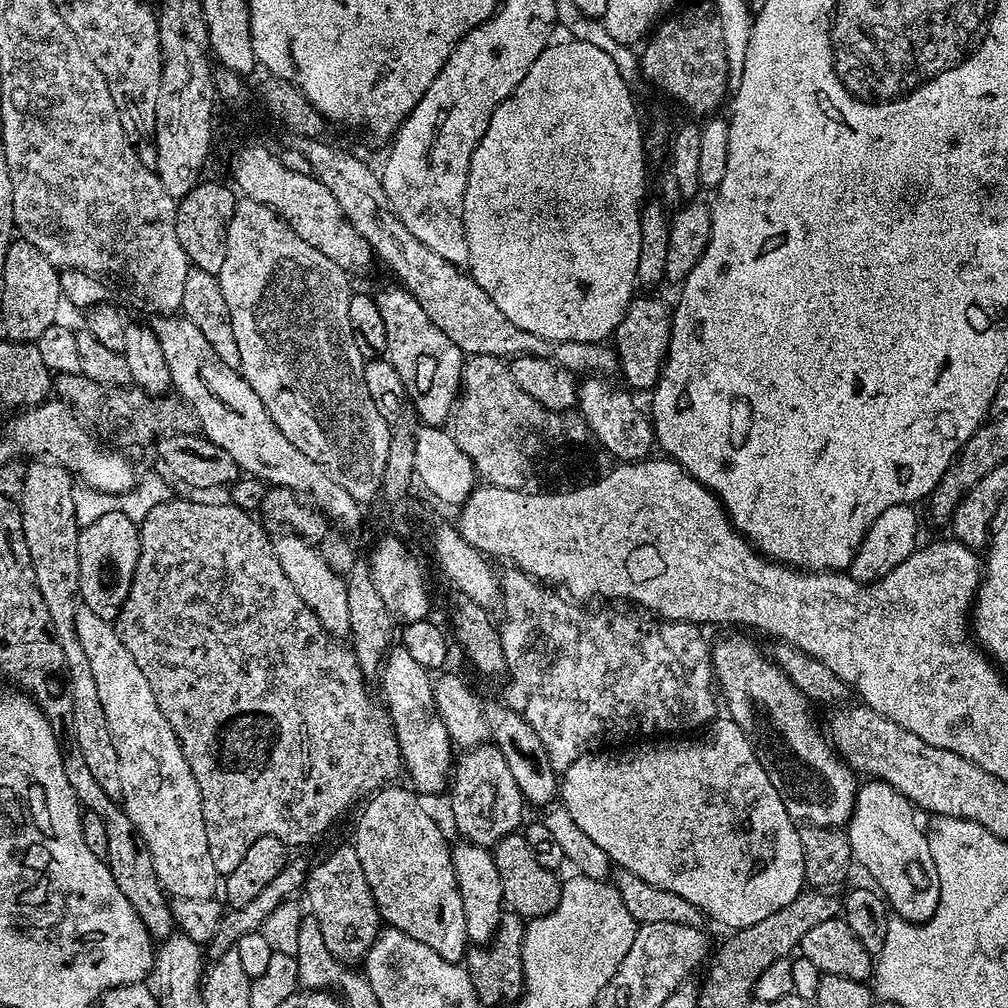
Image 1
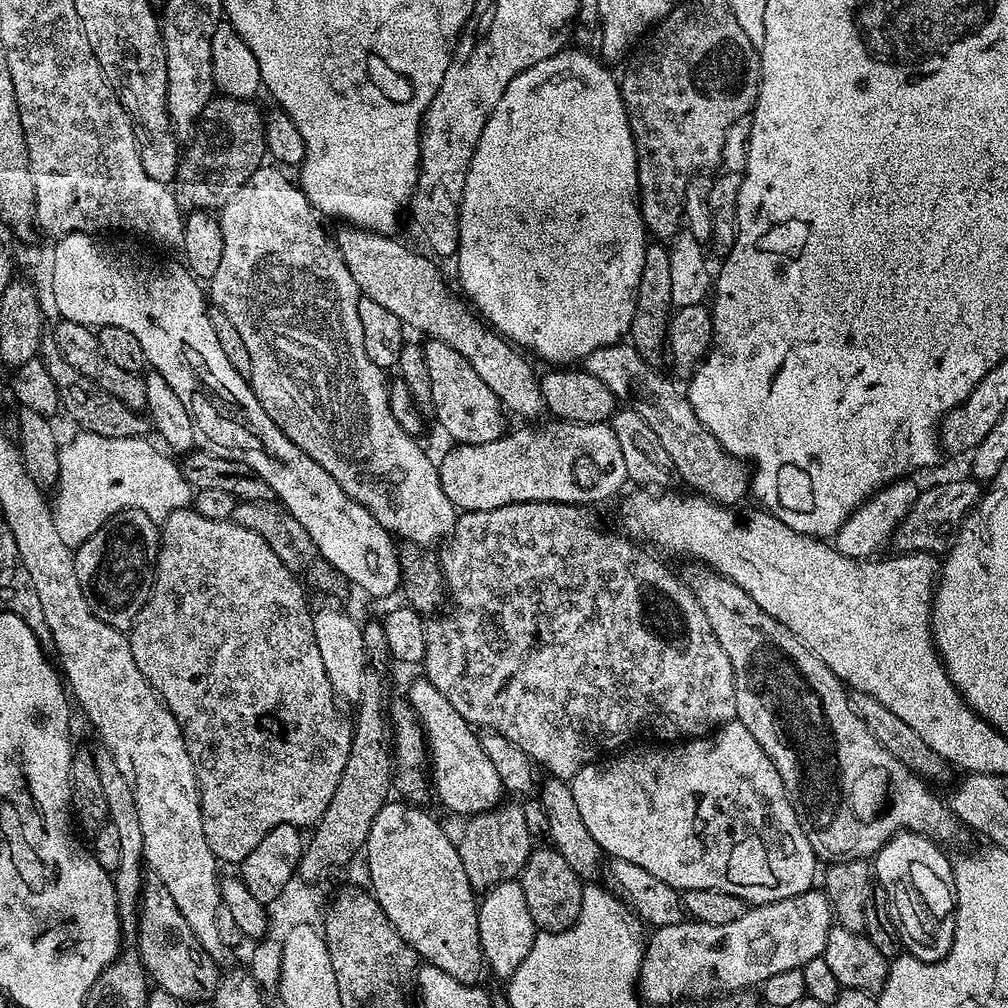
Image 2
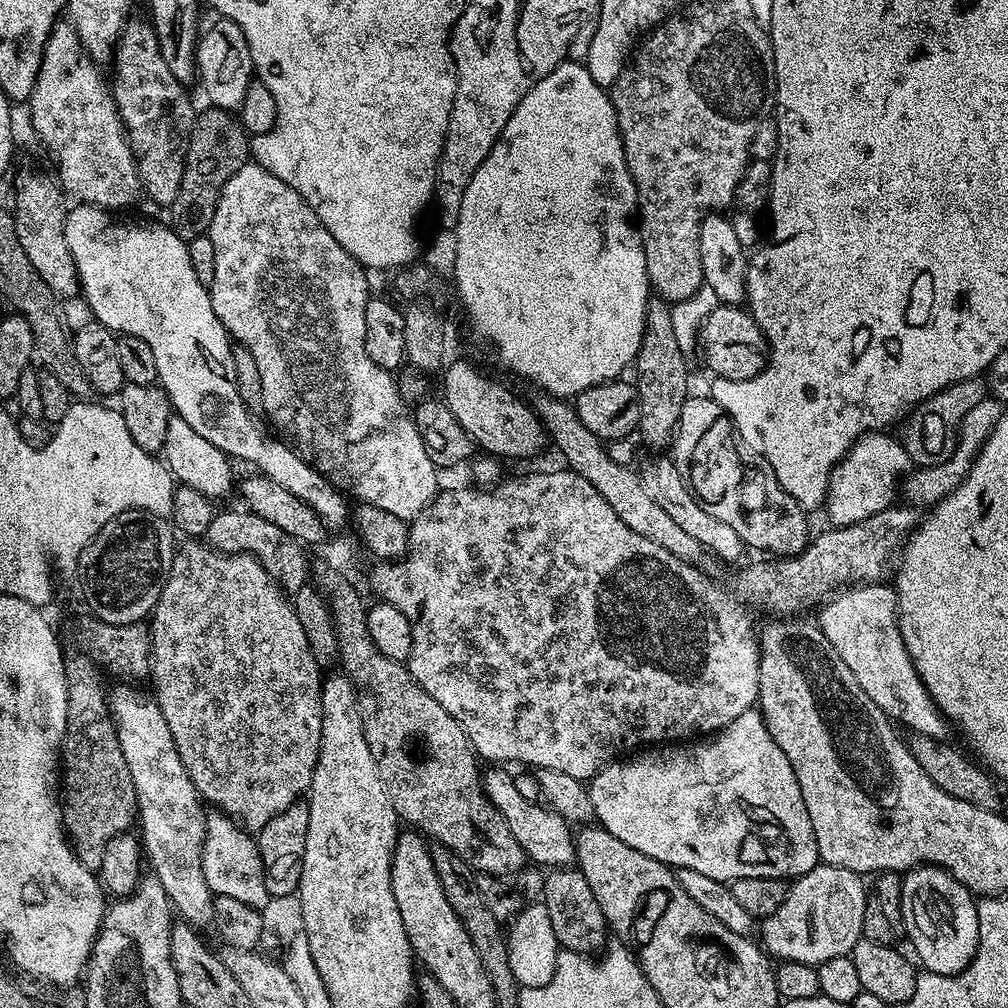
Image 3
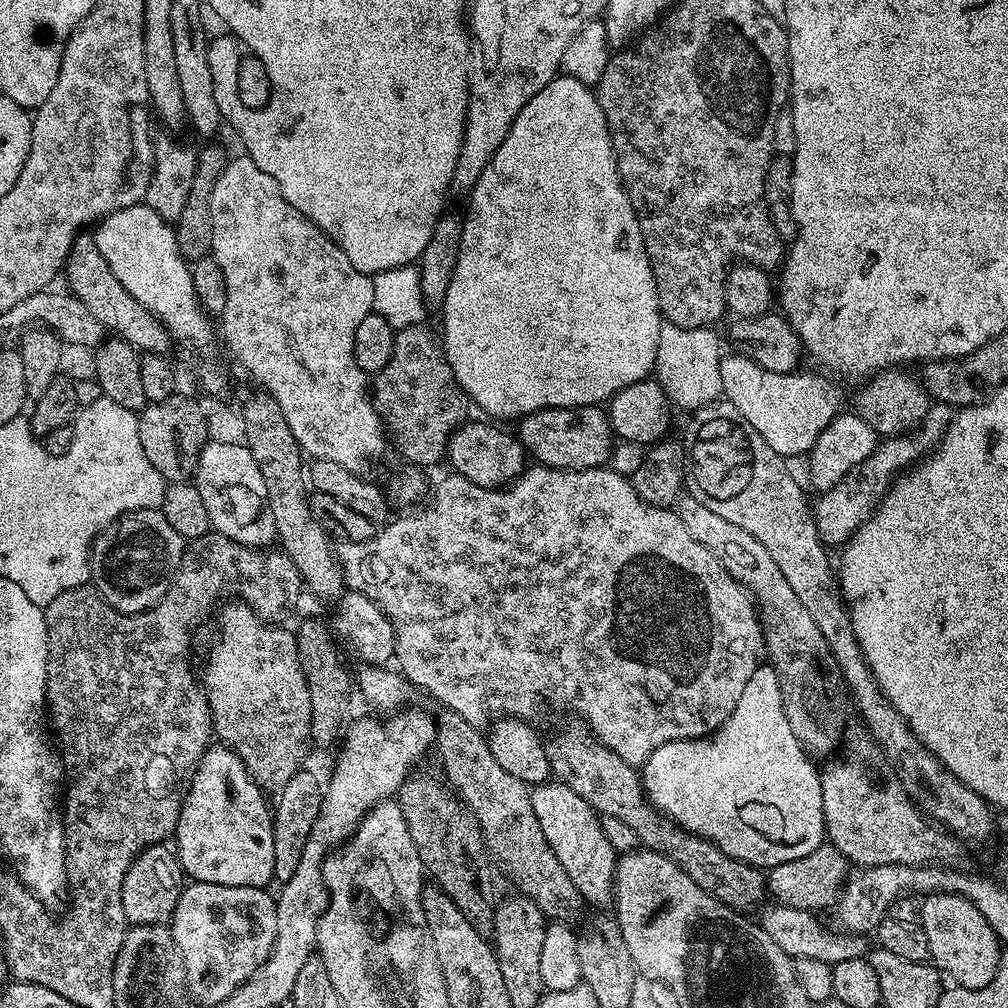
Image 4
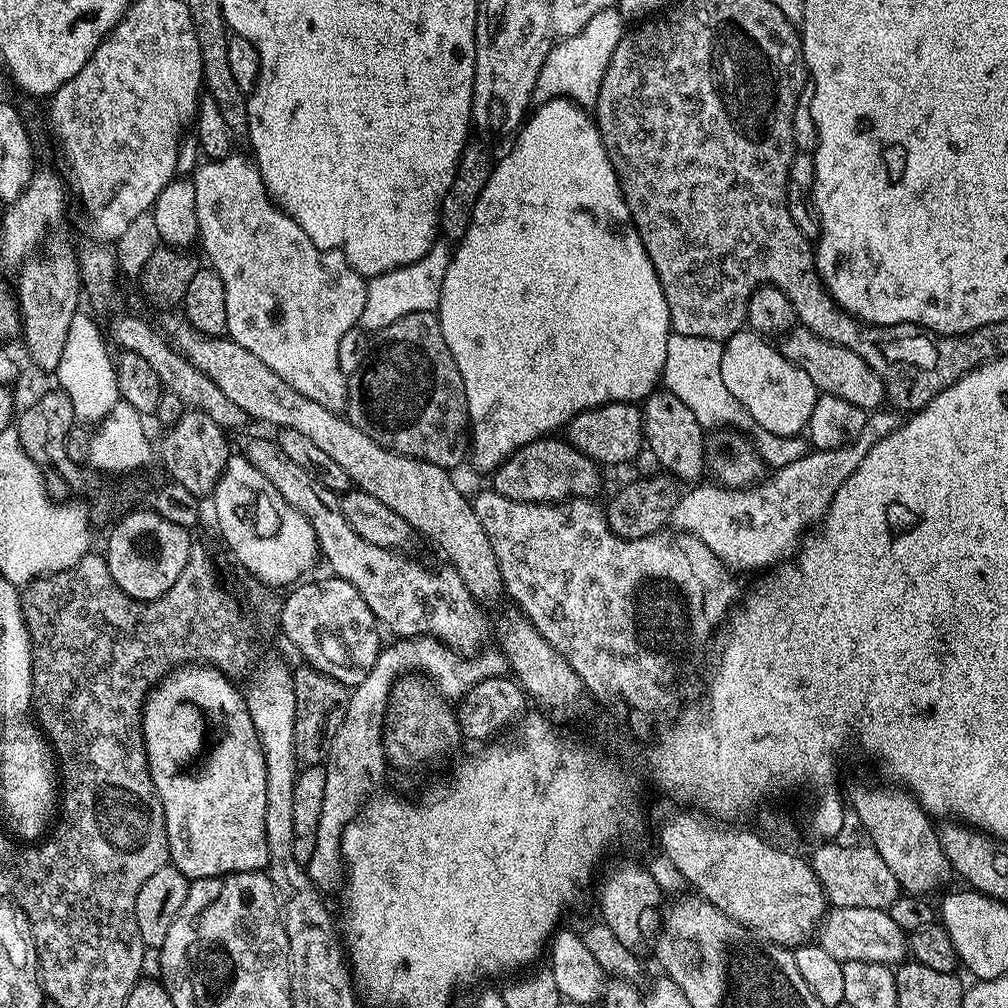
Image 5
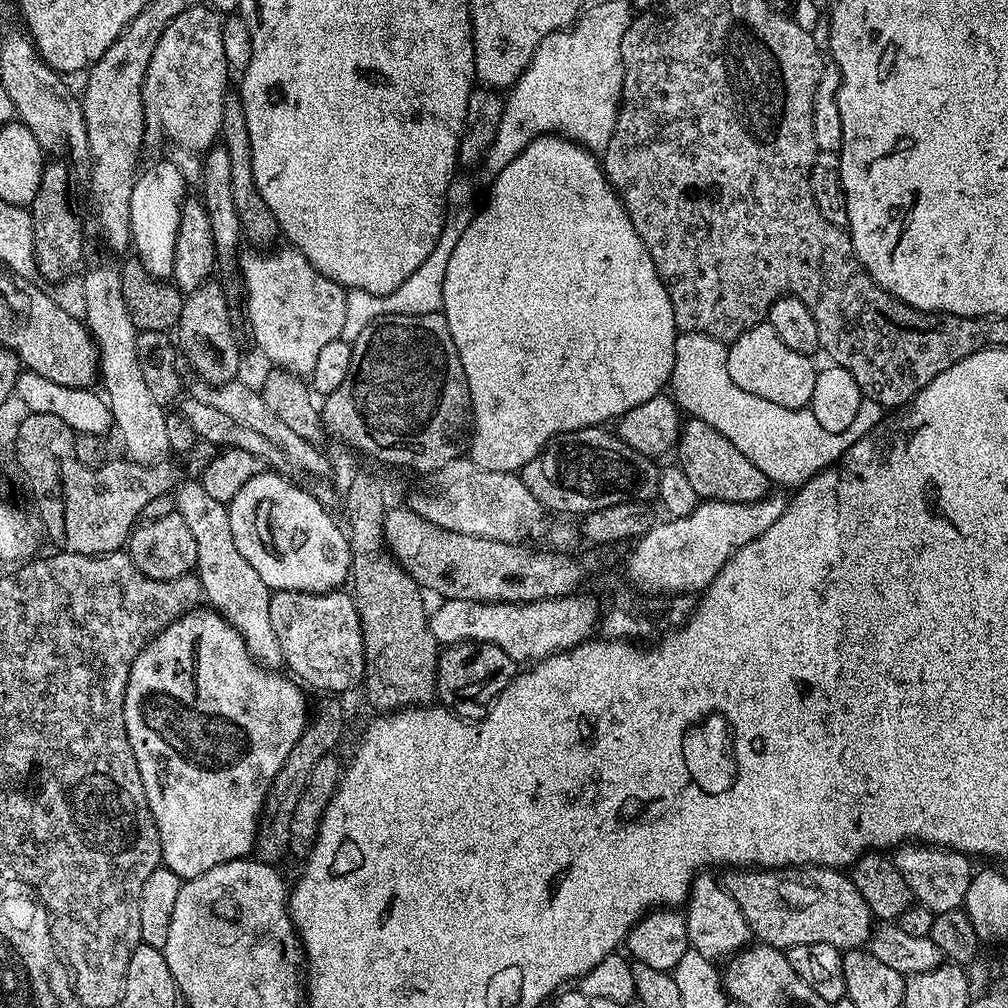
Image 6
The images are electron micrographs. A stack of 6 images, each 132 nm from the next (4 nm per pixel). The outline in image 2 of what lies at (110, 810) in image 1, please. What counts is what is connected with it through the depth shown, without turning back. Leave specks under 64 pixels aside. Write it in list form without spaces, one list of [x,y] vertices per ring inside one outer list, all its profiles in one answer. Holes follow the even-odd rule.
[[[149,875],[142,885],[142,895],[138,905],[138,927],[134,933],[135,939],[140,939],[138,955],[144,971],[151,983],[159,991],[170,994],[175,1000],[187,1002],[187,1000],[211,1001],[216,985],[220,983],[221,969],[215,960],[208,957],[200,948],[200,943],[192,936],[190,926],[186,926],[186,918],[174,906],[174,898],[170,898],[170,890],[166,890],[164,883],[156,876]]]

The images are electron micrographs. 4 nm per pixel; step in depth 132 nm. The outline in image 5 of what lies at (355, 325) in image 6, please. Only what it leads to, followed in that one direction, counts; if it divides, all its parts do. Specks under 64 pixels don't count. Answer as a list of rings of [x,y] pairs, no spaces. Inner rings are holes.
[[[443,243],[433,244],[425,256],[418,258],[418,262],[395,268],[381,276],[371,277],[368,280],[366,306],[360,315],[359,327],[369,334],[375,334],[390,326],[390,322],[406,318],[406,314],[436,312],[440,307],[442,282],[446,278],[446,270],[454,255],[453,249],[447,243]]]

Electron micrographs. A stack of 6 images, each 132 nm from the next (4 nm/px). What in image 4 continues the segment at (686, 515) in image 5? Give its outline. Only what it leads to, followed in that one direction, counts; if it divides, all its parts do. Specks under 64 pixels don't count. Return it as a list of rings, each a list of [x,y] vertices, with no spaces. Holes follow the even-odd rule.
[[[933,403],[928,409],[926,418],[914,429],[914,434],[901,434],[899,436],[889,436],[881,439],[877,443],[876,449],[870,454],[870,458],[866,458],[852,472],[848,472],[841,478],[829,492],[823,493],[819,498],[820,501],[815,501],[814,515],[816,518],[816,528],[820,531],[820,539],[825,545],[837,546],[843,545],[845,542],[852,539],[860,525],[876,511],[876,505],[884,497],[884,493],[888,491],[893,480],[901,475],[902,470],[907,470],[917,463],[925,454],[931,453],[932,449],[940,443],[944,433],[948,430],[948,425],[952,423],[954,408],[951,404]]]

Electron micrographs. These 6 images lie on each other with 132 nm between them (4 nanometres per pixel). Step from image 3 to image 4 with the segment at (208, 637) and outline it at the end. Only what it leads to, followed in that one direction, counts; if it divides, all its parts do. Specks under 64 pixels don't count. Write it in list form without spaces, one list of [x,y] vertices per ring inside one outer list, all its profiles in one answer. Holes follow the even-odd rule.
[[[243,602],[225,603],[219,612],[220,633],[208,652],[204,680],[202,676],[208,709],[212,712],[212,727],[215,735],[221,736],[224,739],[221,741],[240,755],[241,762],[257,784],[278,790],[305,767],[304,759],[308,756],[311,741],[310,697],[299,661],[296,634],[292,630],[287,632],[279,623],[262,622],[256,611]]]

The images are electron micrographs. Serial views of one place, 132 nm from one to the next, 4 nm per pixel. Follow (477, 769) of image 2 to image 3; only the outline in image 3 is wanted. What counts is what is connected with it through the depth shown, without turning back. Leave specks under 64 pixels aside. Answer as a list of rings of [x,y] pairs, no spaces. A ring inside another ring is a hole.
[[[492,766],[483,773],[482,787],[488,801],[502,814],[506,826],[510,826],[510,834],[522,846],[525,857],[536,864],[545,864],[545,869],[555,870],[561,866],[568,866],[576,858],[576,842],[574,832],[569,821],[563,816],[553,812],[543,803],[528,801],[518,794],[518,789],[513,780],[513,773],[508,773],[504,766]]]

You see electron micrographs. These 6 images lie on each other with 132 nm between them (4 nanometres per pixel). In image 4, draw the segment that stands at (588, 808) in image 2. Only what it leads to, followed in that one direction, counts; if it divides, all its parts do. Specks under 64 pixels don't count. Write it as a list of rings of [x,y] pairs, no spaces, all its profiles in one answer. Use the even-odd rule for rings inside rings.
[[[764,662],[754,670],[754,674],[750,674],[746,686],[742,686],[742,698],[738,698],[738,706],[734,706],[730,718],[726,718],[726,722],[722,722],[720,728],[710,736],[701,736],[699,740],[675,740],[666,742],[666,746],[658,746],[658,750],[654,750],[642,765],[642,783],[648,803],[667,816],[673,824],[686,832],[693,832],[695,836],[701,836],[704,840],[715,842],[730,858],[767,870],[782,862],[794,862],[794,858],[806,858],[810,850],[818,850],[818,846],[825,843],[820,773],[817,765],[812,765],[811,759],[813,760],[813,757],[809,755],[804,745],[798,742],[798,738],[794,738],[794,730],[790,730],[790,721],[786,718],[786,710],[782,706],[782,690],[778,674],[772,669],[771,663]]]

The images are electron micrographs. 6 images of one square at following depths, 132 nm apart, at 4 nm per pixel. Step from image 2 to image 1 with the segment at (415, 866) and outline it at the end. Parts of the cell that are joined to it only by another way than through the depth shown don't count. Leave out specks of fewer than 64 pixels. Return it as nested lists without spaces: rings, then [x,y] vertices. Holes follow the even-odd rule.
[[[387,787],[373,795],[365,803],[369,804],[356,824],[354,847],[358,862],[362,862],[362,874],[366,874],[366,882],[374,894],[374,902],[385,925],[430,946],[430,950],[446,958],[446,962],[461,963],[469,951],[470,941],[466,934],[466,910],[462,906],[462,894],[458,890],[456,871],[452,865],[452,848],[443,830],[436,825],[435,818],[420,805],[421,797],[407,787],[396,787]]]

